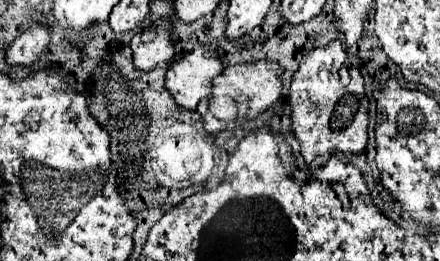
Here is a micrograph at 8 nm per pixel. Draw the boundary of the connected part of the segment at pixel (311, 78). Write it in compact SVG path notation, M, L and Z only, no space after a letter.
M332 41L326 47L310 51L290 83L290 119L296 141L300 141L300 153L306 163L312 163L322 155L358 155L368 141L368 97L364 89L364 77L358 69L348 69L352 59L344 53L340 41Z

